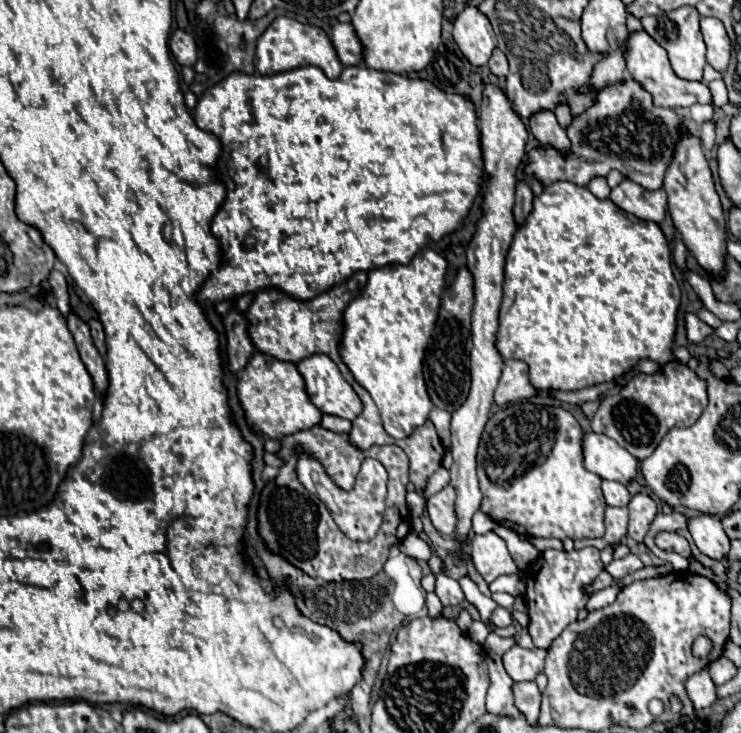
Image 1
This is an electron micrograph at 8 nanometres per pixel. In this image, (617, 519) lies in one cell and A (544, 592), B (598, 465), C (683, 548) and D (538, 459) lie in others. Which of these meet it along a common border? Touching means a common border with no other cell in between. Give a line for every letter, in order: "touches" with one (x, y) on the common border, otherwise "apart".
A: touches (588, 546)
B: apart
C: apart
D: touches (604, 529)

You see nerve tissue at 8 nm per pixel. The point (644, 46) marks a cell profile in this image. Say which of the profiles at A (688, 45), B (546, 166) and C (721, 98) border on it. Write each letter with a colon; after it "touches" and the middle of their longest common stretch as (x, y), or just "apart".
A: touches (668, 57)
B: touches (651, 94)
C: touches (711, 93)

